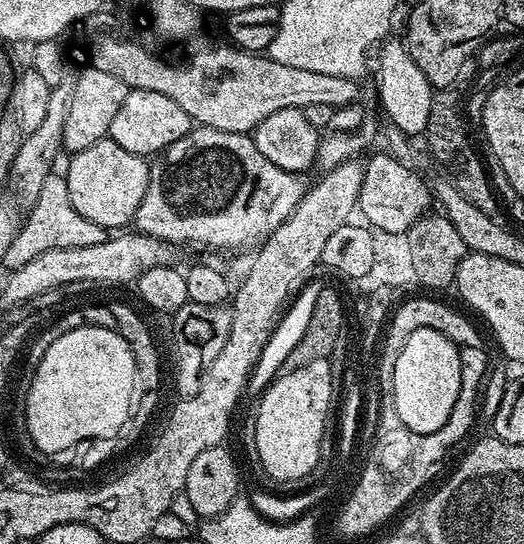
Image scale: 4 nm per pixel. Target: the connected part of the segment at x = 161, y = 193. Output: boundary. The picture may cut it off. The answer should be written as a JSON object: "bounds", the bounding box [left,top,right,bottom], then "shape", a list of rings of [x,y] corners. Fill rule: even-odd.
{"bounds":[133,126,308,250],"shape":[[[207,126],[191,129],[189,134],[176,140],[176,144],[162,151],[157,162],[150,167],[148,192],[134,213],[133,225],[143,234],[179,247],[186,246],[189,242],[195,242],[198,246],[211,246],[214,250],[257,247],[276,232],[284,220],[288,220],[308,189],[307,183],[302,183],[302,174],[293,174],[272,164],[272,160],[268,160],[268,156],[256,148],[250,134],[220,132]]]}

